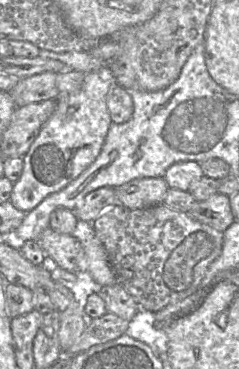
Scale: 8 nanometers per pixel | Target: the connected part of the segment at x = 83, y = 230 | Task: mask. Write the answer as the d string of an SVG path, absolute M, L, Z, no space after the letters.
M79 222L72 236L80 241L82 247L77 257L79 272L87 272L100 286L117 283L107 253L95 235L91 223Z

